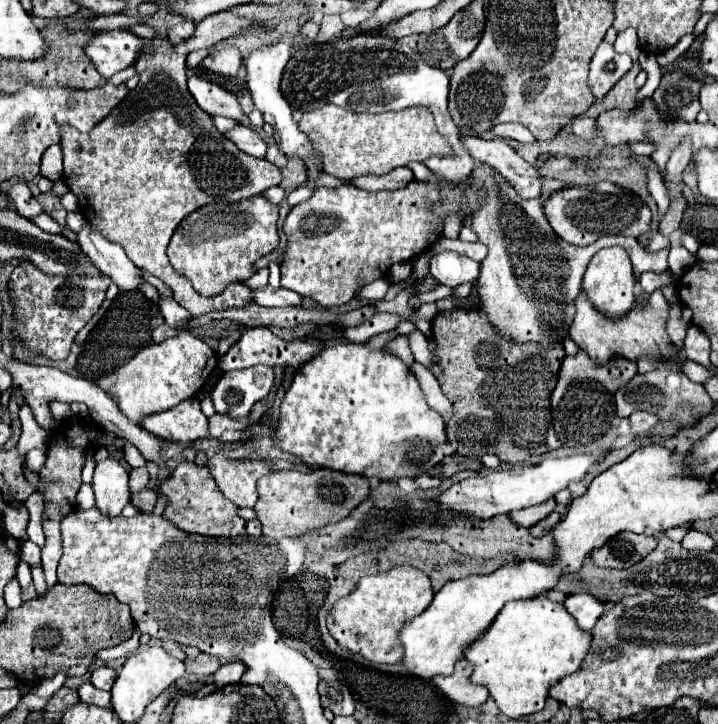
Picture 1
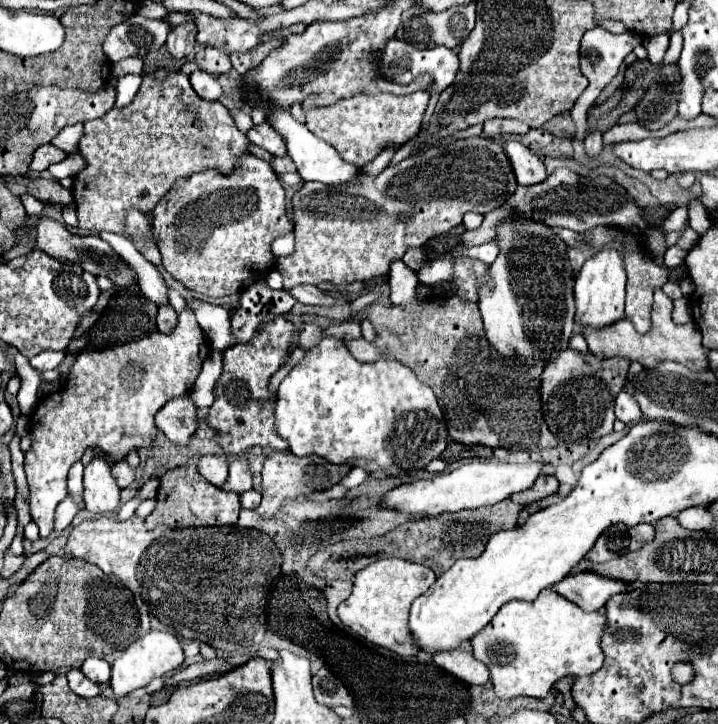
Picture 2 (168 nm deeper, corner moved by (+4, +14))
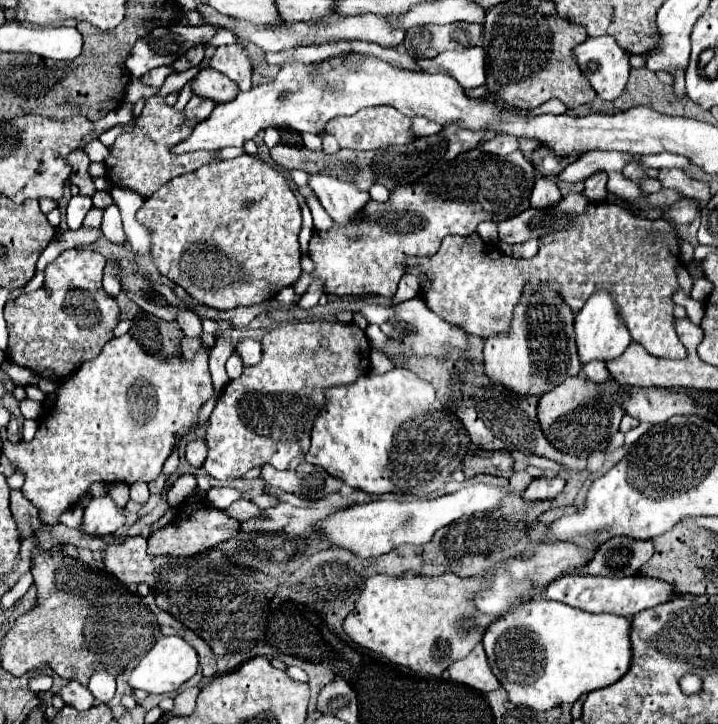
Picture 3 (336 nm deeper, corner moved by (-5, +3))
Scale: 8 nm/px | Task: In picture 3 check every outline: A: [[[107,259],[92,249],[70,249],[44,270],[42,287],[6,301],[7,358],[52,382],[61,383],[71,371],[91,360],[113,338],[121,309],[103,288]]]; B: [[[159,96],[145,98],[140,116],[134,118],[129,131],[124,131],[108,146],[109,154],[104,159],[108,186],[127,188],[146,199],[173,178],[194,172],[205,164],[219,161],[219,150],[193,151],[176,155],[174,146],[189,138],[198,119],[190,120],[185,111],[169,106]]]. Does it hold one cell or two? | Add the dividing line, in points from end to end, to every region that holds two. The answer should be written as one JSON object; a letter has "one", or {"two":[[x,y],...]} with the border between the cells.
{"A":"one","B":"one"}

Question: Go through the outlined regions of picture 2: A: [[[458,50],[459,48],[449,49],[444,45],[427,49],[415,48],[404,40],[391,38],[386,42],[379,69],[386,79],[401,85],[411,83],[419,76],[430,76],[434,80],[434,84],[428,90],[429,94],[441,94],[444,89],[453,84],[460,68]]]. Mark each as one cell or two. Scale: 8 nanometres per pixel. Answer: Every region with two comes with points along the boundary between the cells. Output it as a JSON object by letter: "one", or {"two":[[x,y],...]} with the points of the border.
{"A":"one"}

